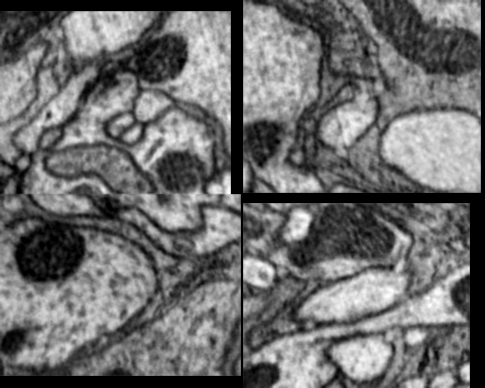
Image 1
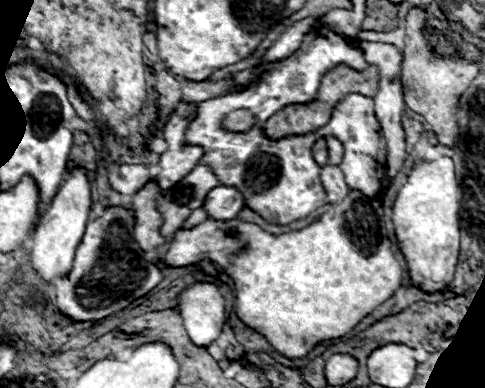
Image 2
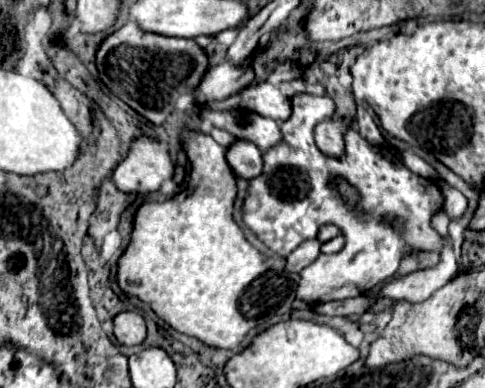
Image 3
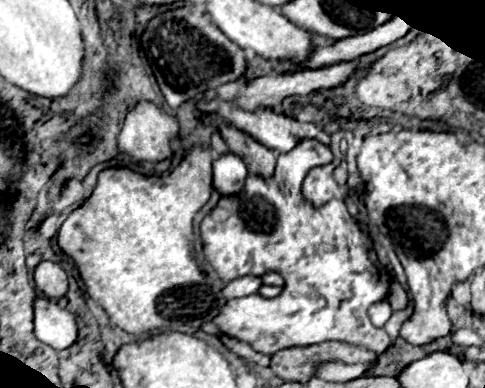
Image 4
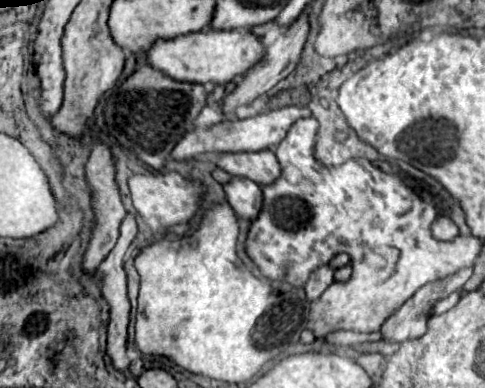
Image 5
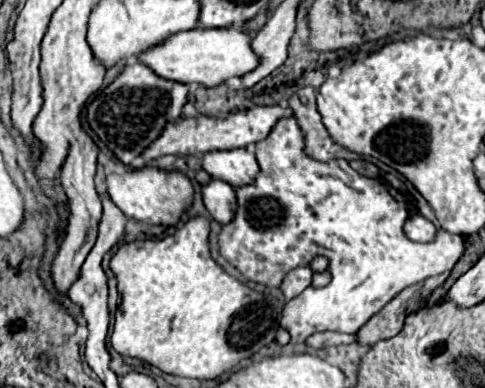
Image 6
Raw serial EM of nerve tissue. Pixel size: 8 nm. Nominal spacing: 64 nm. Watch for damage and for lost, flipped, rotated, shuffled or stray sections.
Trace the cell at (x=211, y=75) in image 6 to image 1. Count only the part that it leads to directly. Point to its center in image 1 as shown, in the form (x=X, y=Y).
(x=372, y=291)

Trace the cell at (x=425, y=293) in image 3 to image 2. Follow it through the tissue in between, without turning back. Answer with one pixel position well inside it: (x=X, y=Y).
(x=390, y=105)

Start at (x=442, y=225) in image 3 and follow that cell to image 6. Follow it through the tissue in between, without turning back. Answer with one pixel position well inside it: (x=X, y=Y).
(x=419, y=230)

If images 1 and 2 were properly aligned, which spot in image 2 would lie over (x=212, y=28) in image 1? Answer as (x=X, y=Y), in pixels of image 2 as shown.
(x=363, y=278)

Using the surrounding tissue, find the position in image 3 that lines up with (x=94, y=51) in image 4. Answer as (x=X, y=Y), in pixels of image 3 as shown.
(x=66, y=109)

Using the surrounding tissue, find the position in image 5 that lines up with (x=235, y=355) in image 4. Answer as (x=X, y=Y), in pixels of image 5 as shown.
(x=351, y=342)

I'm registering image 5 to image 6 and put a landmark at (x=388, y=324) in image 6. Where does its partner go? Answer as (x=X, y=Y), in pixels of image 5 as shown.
(x=407, y=325)

